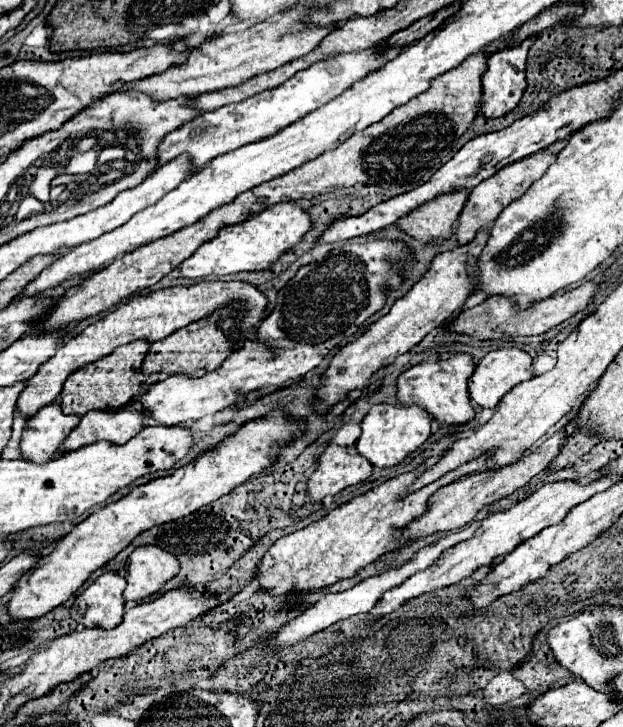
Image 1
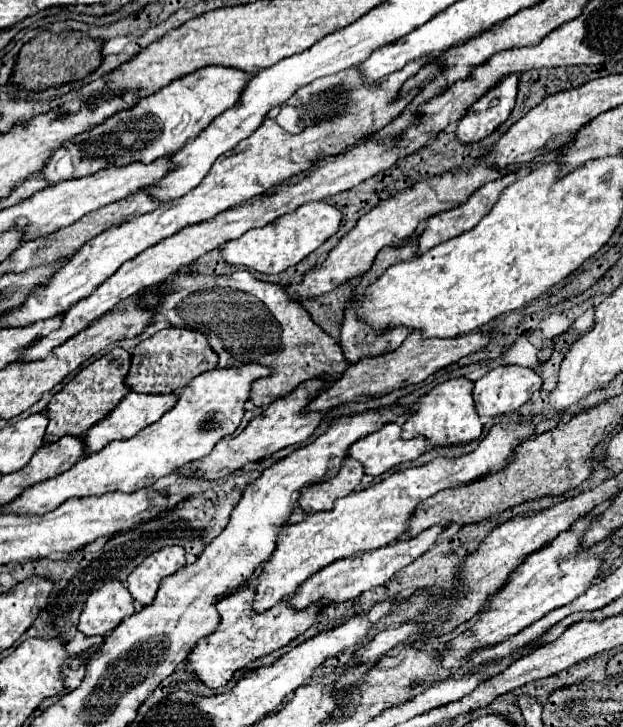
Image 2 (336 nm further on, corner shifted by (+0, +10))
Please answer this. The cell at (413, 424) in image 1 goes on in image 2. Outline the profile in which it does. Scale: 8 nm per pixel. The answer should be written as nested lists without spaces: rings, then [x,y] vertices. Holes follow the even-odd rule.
[[[386,424],[378,432],[356,440],[348,456],[362,462],[366,474],[380,476],[404,462],[416,460],[426,452],[424,438],[402,440],[398,424]]]

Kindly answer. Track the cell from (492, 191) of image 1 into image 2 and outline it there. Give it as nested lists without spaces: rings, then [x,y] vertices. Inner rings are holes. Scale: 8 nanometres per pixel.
[[[506,174],[476,190],[476,194],[472,194],[466,204],[430,216],[418,230],[418,254],[424,254],[436,244],[442,244],[444,240],[450,240],[454,236],[460,236],[462,232],[472,230],[492,210],[500,192],[508,188],[514,180],[516,174]]]

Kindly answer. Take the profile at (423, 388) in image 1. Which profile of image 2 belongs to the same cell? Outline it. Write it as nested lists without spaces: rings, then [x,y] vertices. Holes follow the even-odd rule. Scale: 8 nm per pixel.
[[[454,378],[444,384],[438,384],[430,394],[422,396],[414,406],[412,414],[402,426],[402,438],[410,440],[422,436],[430,442],[430,446],[462,446],[472,440],[478,440],[482,434],[482,422],[478,412],[474,410],[472,400],[472,382],[466,378]]]

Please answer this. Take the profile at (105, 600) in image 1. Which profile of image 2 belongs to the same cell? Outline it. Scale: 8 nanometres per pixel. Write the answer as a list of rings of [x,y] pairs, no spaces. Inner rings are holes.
[[[112,580],[112,582],[106,582],[100,590],[92,592],[84,604],[84,610],[80,614],[80,622],[78,622],[78,630],[84,634],[84,636],[104,636],[108,632],[112,632],[124,618],[132,616],[134,614],[134,600],[130,596],[130,592],[124,588],[122,582],[118,580]]]

